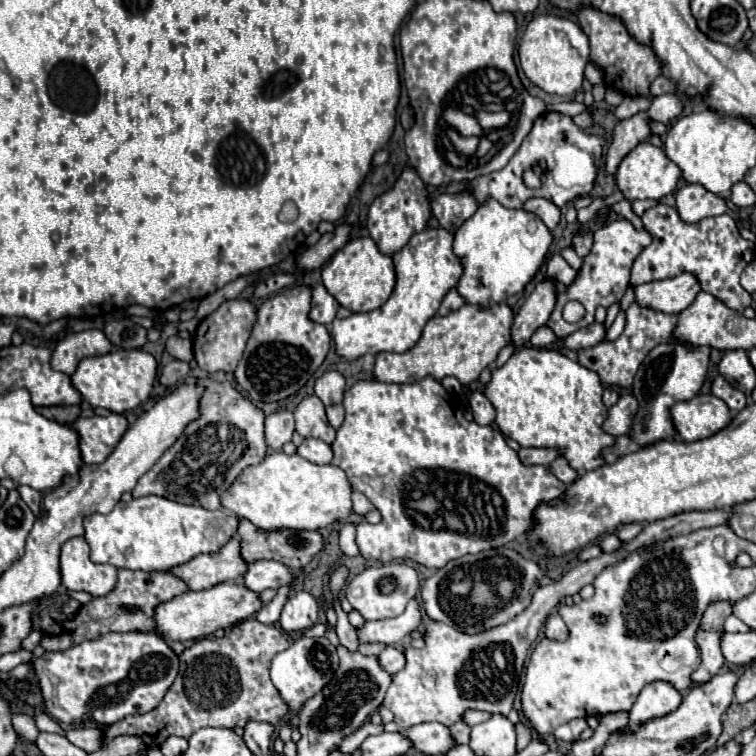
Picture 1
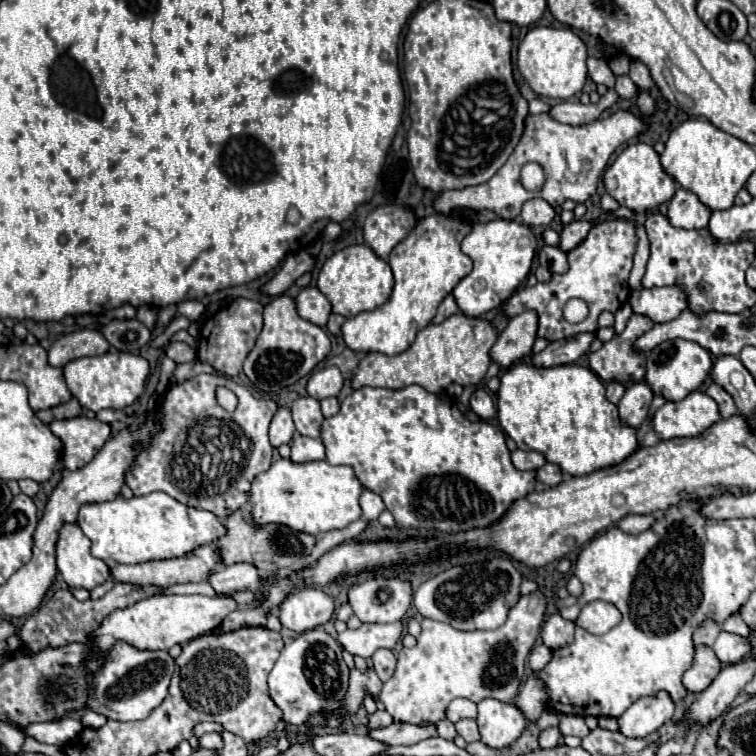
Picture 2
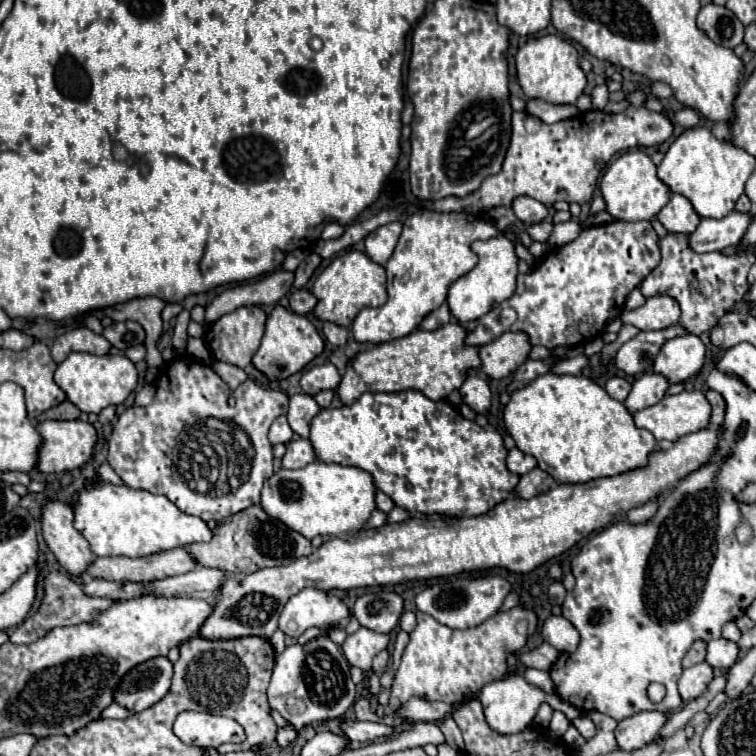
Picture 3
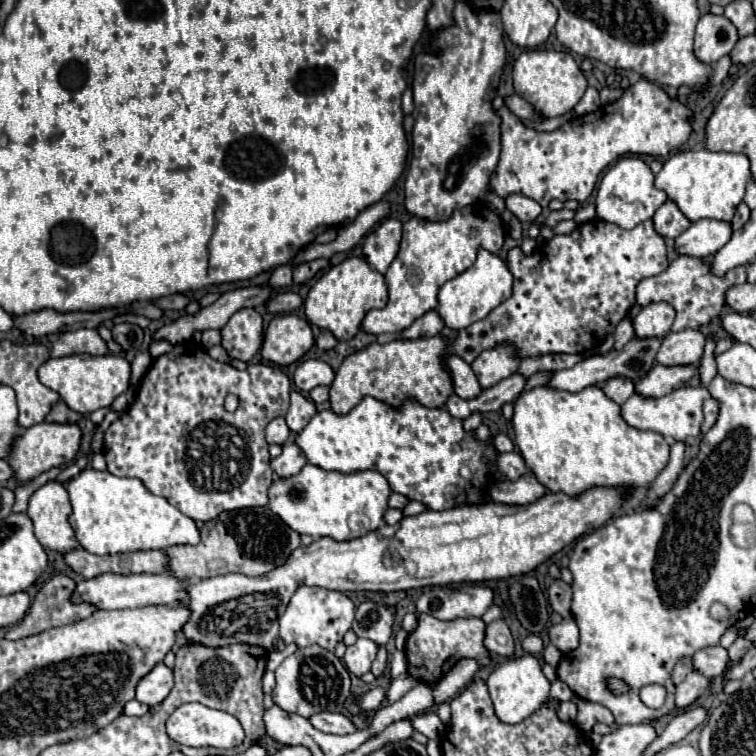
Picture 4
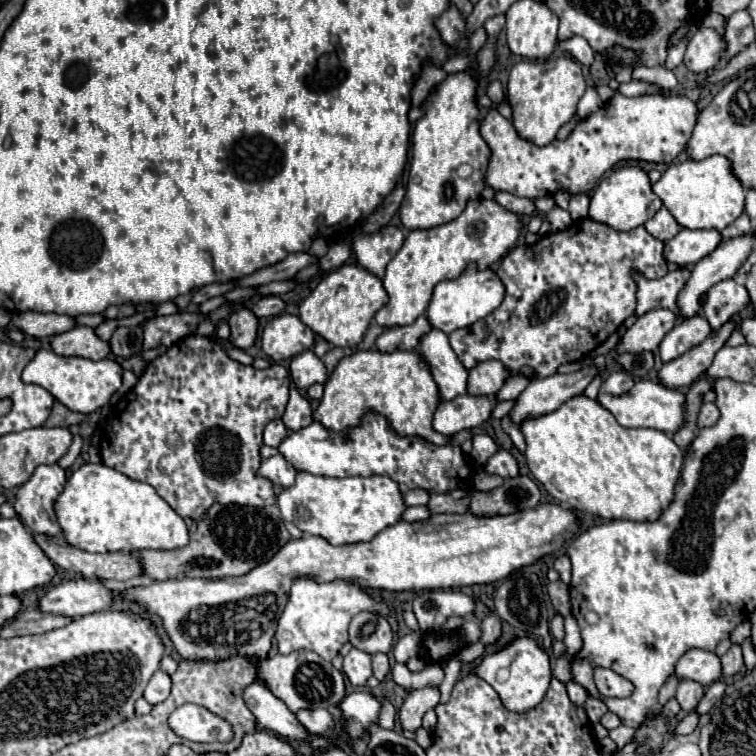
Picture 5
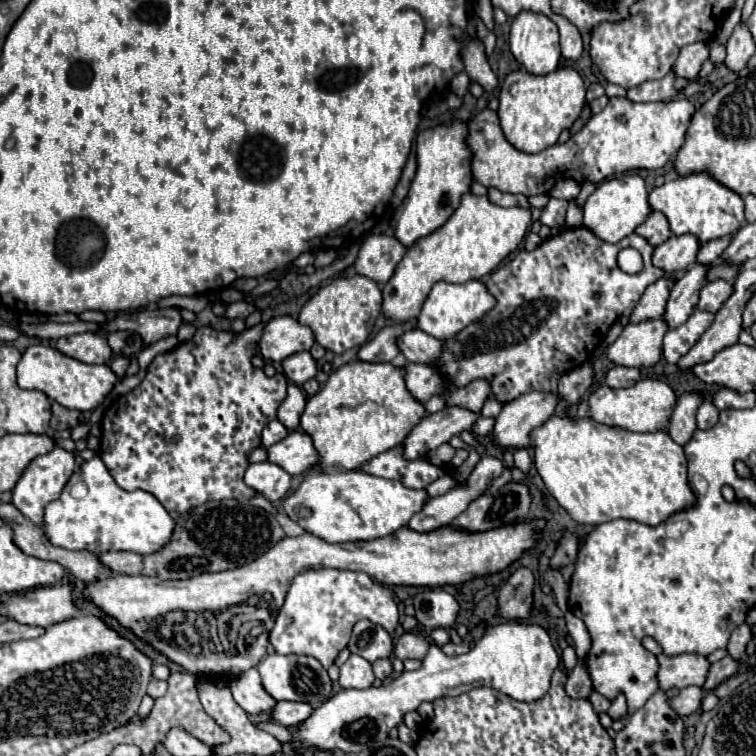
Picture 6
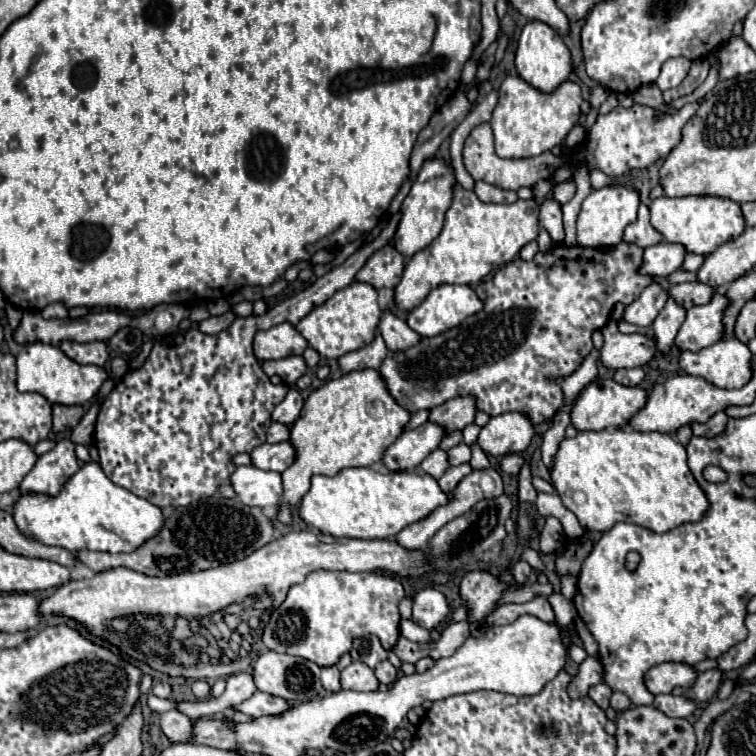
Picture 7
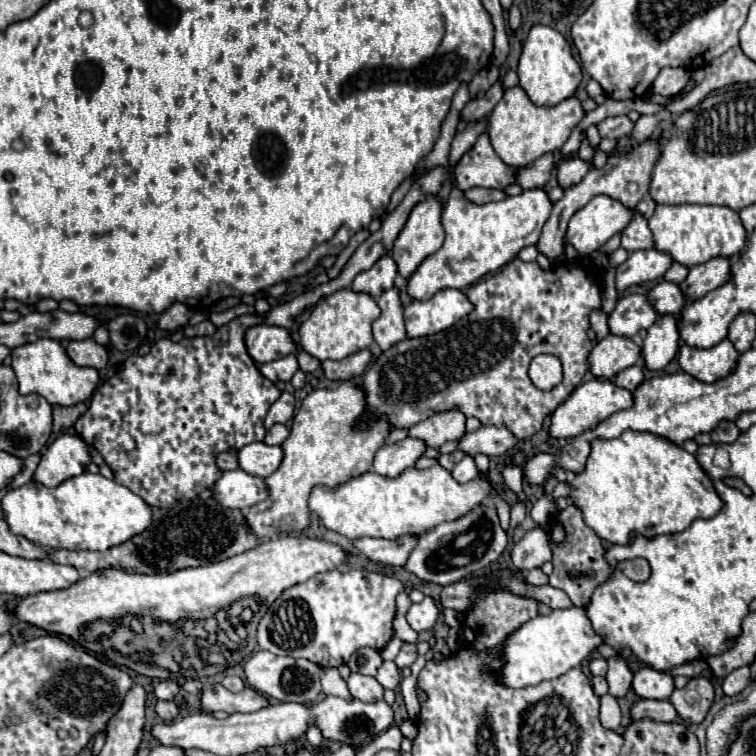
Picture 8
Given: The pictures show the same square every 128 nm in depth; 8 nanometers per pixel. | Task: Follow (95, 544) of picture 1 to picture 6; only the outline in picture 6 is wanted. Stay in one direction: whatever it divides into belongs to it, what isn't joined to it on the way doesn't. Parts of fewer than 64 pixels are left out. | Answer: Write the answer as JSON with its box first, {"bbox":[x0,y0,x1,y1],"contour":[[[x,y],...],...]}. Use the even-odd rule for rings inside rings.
{"bbox":[44,456,174,554],"contour":[[[94,456],[73,473],[62,496],[46,506],[44,532],[54,546],[68,550],[90,550],[94,554],[128,550],[136,554],[152,554],[170,542],[174,520],[154,494],[146,490],[122,490],[106,470],[104,462]]]}

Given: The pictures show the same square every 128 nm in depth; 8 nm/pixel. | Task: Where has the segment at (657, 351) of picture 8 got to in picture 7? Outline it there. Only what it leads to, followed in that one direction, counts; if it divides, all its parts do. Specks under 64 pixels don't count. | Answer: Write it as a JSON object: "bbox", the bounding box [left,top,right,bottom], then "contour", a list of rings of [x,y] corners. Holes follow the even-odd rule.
{"bbox":[652,298,686,354],"contour":[[[668,298],[666,306],[660,310],[658,318],[652,324],[656,346],[662,354],[666,354],[674,346],[674,338],[678,334],[678,328],[682,326],[684,318],[686,318],[684,306],[678,306],[678,302],[674,302],[674,298]]]}

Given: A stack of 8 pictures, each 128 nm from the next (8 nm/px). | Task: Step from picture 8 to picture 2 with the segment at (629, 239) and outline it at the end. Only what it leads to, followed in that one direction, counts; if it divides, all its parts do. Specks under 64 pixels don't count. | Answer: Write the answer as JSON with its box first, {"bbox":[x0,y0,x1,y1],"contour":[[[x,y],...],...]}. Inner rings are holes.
{"bbox":[668,188,712,230],"contour":[[[678,188],[670,206],[668,206],[668,220],[676,228],[686,228],[686,230],[700,230],[708,226],[712,210],[708,206],[702,206],[700,198],[684,188]]]}

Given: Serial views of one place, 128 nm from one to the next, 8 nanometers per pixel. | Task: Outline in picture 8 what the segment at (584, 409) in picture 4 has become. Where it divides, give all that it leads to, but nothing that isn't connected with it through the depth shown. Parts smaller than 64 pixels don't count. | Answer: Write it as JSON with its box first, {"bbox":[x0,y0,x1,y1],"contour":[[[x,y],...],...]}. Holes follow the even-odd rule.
{"bbox":[566,430,724,544],"contour":[[[628,430],[622,436],[612,440],[596,438],[590,444],[590,456],[586,458],[584,470],[580,474],[574,474],[566,482],[570,486],[568,498],[572,500],[574,506],[582,510],[586,526],[590,526],[600,538],[612,544],[628,544],[630,532],[634,530],[648,538],[656,534],[682,532],[694,520],[712,518],[724,506],[712,482],[708,480],[706,472],[700,468],[698,460],[692,454],[688,454],[682,446],[676,446],[674,442],[666,438],[658,438],[656,434],[650,434],[650,432]]]}

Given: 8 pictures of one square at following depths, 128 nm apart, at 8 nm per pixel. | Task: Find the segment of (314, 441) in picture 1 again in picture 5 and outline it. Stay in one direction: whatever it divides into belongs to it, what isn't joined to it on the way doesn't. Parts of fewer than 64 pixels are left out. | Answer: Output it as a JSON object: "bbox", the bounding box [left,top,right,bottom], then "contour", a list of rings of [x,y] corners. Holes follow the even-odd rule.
{"bbox":[260,454,298,488],"contour":[[[282,454],[262,460],[262,466],[260,466],[260,476],[272,480],[274,484],[278,484],[282,488],[292,486],[296,480],[296,474],[298,474],[298,470],[286,458],[282,458]]]}

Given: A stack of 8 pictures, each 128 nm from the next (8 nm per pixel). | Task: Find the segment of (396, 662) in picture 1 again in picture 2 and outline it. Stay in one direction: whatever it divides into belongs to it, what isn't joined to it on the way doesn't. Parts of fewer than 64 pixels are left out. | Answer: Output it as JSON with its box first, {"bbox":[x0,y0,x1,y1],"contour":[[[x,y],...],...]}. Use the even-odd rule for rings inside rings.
{"bbox":[372,648,396,682],"contour":[[[384,648],[376,650],[372,654],[372,662],[374,662],[374,670],[378,672],[382,682],[386,682],[396,670],[396,656],[392,650],[384,650]]]}

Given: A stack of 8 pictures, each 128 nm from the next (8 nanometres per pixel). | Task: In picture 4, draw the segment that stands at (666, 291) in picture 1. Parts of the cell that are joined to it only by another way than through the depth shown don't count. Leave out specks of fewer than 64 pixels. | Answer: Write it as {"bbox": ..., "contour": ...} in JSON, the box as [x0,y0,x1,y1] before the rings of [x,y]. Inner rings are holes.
{"bbox":[632,302,676,338],"contour":[[[652,302],[650,306],[644,306],[640,310],[640,314],[632,320],[632,324],[638,338],[654,338],[666,336],[672,328],[674,318],[676,310],[668,302]]]}

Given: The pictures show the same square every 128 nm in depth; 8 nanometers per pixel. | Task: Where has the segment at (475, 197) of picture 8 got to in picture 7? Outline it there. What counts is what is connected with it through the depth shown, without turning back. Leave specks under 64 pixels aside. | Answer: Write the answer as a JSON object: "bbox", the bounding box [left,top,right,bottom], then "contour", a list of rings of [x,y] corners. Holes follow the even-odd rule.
{"bbox":[474,182,518,204],"contour":[[[476,182],[476,188],[474,188],[476,196],[482,200],[482,202],[496,202],[496,204],[512,204],[518,200],[516,192],[510,192],[510,190],[502,190],[502,188],[496,188],[496,186],[490,186],[486,182]]]}

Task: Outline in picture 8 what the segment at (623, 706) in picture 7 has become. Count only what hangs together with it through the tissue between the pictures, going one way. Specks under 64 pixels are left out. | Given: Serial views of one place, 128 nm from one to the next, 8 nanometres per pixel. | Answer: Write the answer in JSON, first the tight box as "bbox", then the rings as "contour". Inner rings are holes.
{"bbox":[606,656,632,698],"contour":[[[620,656],[608,658],[608,674],[606,674],[608,686],[610,686],[610,694],[614,698],[624,698],[630,690],[632,684],[632,672],[628,670],[626,662]]]}

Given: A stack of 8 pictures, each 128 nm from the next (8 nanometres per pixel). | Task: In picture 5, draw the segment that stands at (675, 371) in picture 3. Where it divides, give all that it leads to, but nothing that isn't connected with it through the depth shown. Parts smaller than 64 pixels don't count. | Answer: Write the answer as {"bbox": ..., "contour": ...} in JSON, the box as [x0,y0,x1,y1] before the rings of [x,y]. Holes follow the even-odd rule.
{"bbox":[660,316,710,362],"contour":[[[692,316],[686,318],[682,324],[676,324],[662,340],[660,344],[660,358],[662,362],[670,362],[678,356],[682,356],[684,352],[692,350],[694,346],[702,344],[710,334],[710,326],[706,322],[706,318],[702,316]]]}

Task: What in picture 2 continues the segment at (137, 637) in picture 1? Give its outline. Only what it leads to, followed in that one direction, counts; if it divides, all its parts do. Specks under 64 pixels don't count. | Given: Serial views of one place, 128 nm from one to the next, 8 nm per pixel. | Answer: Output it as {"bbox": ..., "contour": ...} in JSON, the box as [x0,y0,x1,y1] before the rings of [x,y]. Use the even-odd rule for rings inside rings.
{"bbox":[86,642,174,720],"contour":[[[116,642],[110,648],[110,654],[102,658],[102,670],[98,676],[92,674],[94,686],[90,686],[86,708],[104,714],[108,720],[142,720],[162,704],[164,696],[168,694],[172,674],[174,658],[166,650],[138,650],[128,642]]]}

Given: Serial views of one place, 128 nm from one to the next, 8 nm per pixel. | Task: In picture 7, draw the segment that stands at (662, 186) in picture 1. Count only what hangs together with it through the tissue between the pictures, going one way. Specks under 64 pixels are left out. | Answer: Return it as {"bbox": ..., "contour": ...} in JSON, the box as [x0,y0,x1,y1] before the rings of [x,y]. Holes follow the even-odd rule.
{"bbox":[578,184,640,246],"contour":[[[608,184],[600,190],[592,190],[592,194],[582,202],[582,210],[578,216],[578,244],[580,246],[616,246],[622,242],[624,228],[630,222],[636,222],[640,206],[640,194],[636,188]]]}

